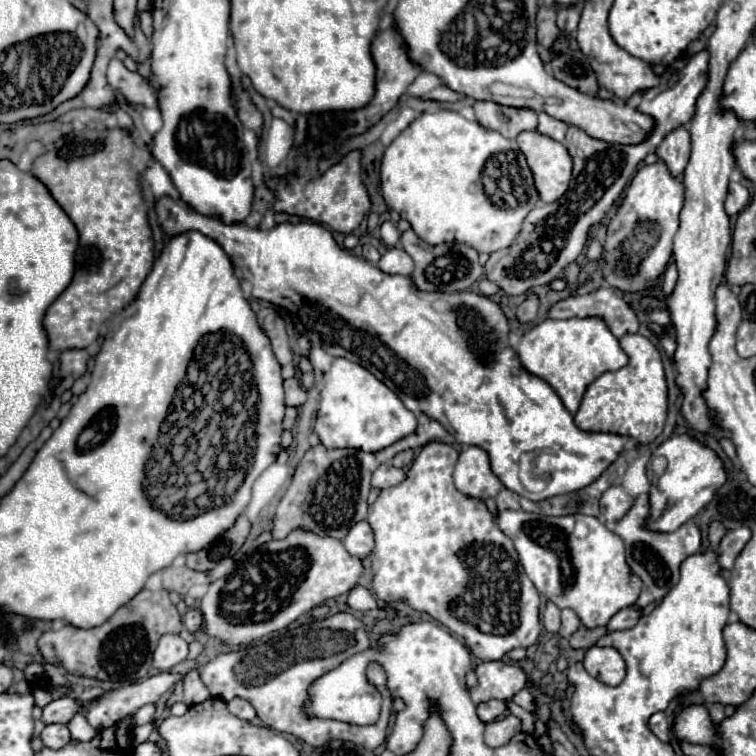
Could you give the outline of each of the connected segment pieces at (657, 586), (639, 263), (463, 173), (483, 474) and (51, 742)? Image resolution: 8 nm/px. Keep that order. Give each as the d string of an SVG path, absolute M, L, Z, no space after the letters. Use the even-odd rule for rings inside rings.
M640 495L630 513L626 513L626 517L622 517L622 521L616 523L614 533L618 533L626 545L626 563L632 571L632 575L636 575L642 581L642 589L640 595L636 599L636 603L632 605L634 609L644 609L646 605L650 605L652 601L662 599L670 589L674 589L674 585L678 583L678 567L680 563L692 555L698 553L702 547L702 537L698 527L692 521L686 521L682 527L678 527L672 533L658 533L652 529L646 529L646 521L650 517L650 505L648 505L648 495Z
M664 161L642 165L624 193L624 201L608 225L608 239L602 253L602 271L608 285L622 291L642 293L656 283L672 255L672 239L678 231L678 215L684 203L684 185L670 173Z
M456 111L422 113L414 119L384 151L382 157L382 197L386 205L406 219L414 233L428 245L464 243L478 253L494 253L512 245L522 229L524 217L538 205L540 197L534 187L532 171L516 141L502 137L498 131L482 127L478 121L468 121ZM488 195L508 195L508 209L496 205Z
M468 447L460 453L454 469L454 485L460 493L470 497L496 497L502 483L490 469L488 453L480 447Z
M60 723L46 725L44 731L42 731L42 735L40 735L40 739L50 749L60 749L60 747L64 747L64 745L68 745L72 741L68 727L66 725L60 725Z

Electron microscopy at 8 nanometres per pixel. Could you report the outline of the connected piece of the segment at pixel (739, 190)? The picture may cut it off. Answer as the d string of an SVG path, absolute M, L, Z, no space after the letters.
M732 181L730 189L728 189L728 199L726 199L726 213L738 215L746 205L748 205L748 189L744 185Z

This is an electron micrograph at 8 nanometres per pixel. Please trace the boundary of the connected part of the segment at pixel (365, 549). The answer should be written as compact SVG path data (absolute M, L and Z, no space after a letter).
M360 521L358 525L354 525L354 529L350 529L350 533L344 539L344 547L352 557L358 557L358 559L364 559L366 555L372 553L374 533L368 521Z

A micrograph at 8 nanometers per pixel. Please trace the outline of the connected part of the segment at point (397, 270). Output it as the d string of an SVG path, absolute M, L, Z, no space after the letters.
M390 247L382 259L378 261L378 269L388 273L388 275L404 275L404 277L412 277L414 273L414 261L412 257L400 249L400 247Z

